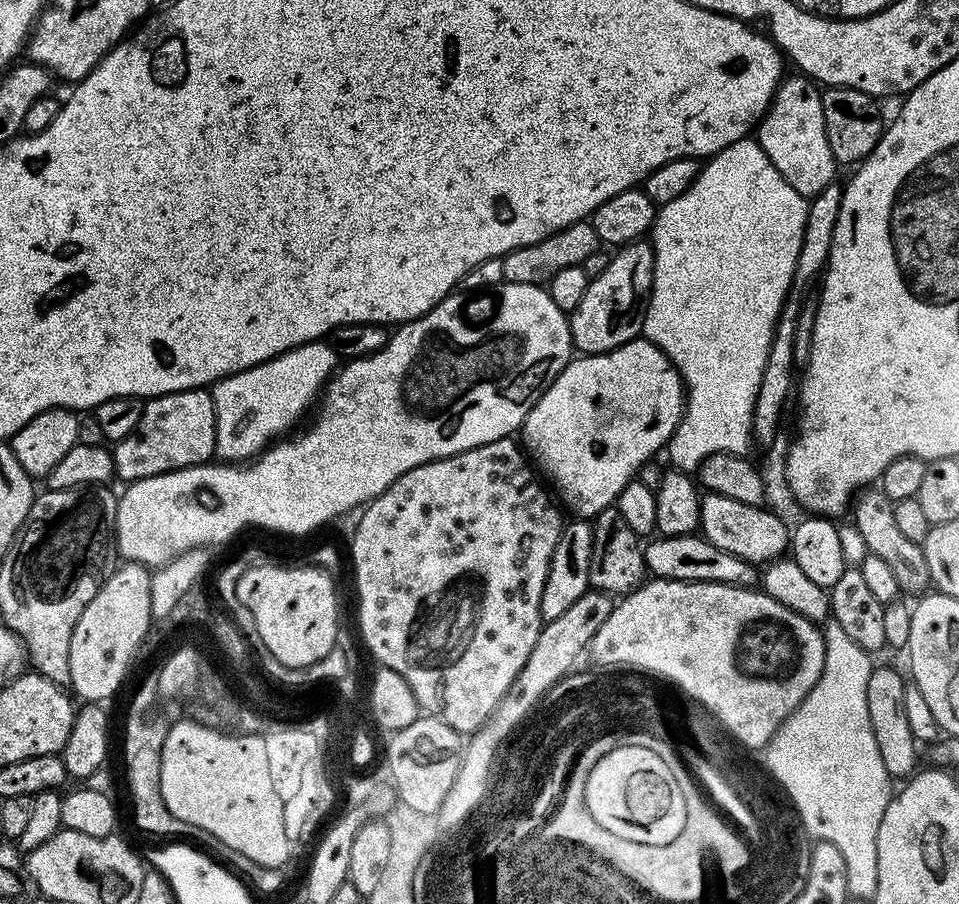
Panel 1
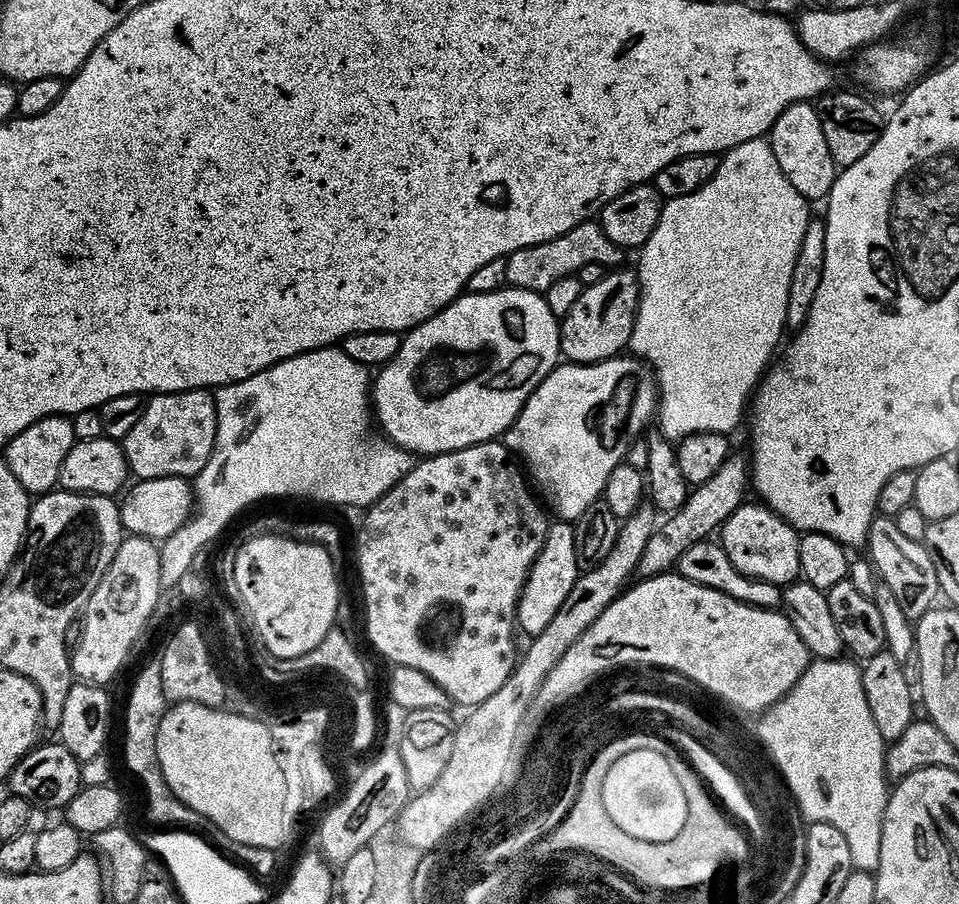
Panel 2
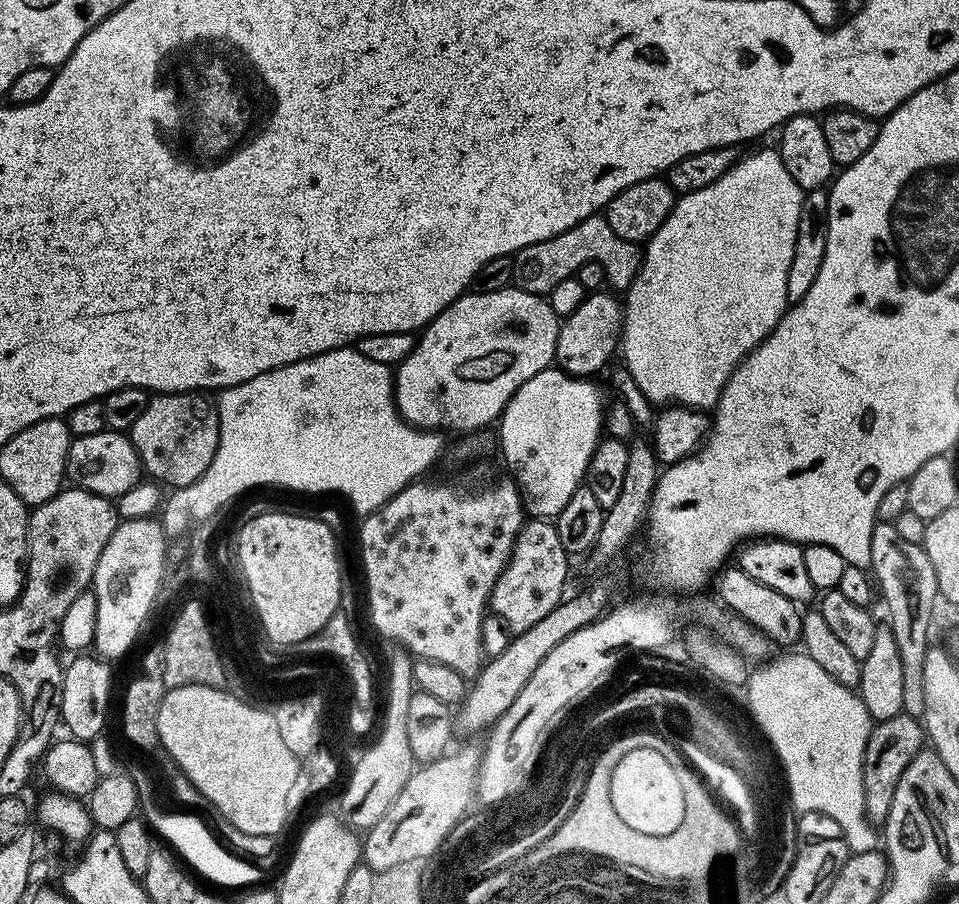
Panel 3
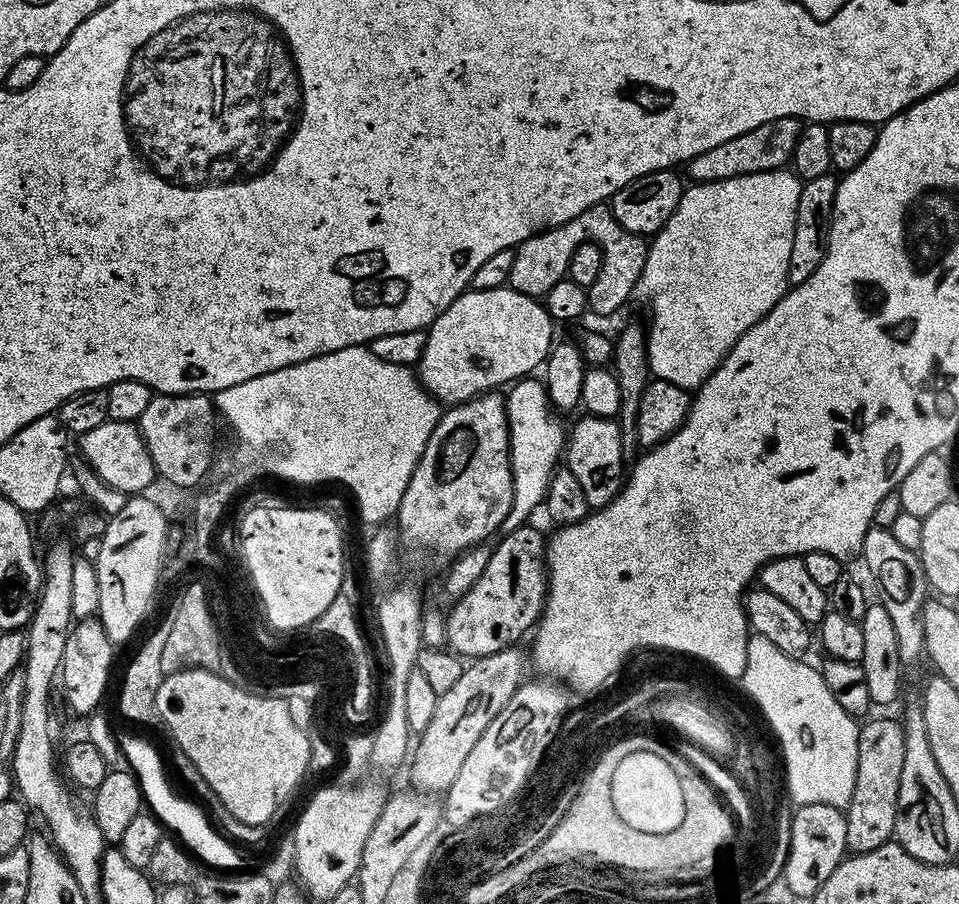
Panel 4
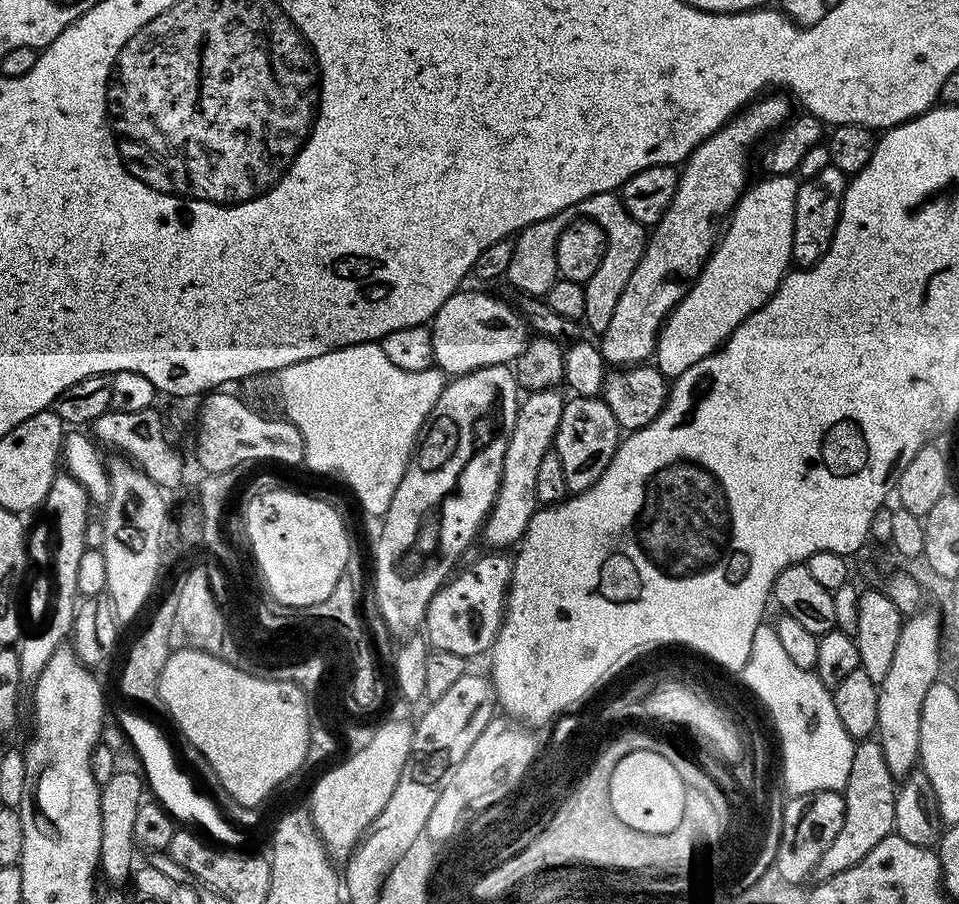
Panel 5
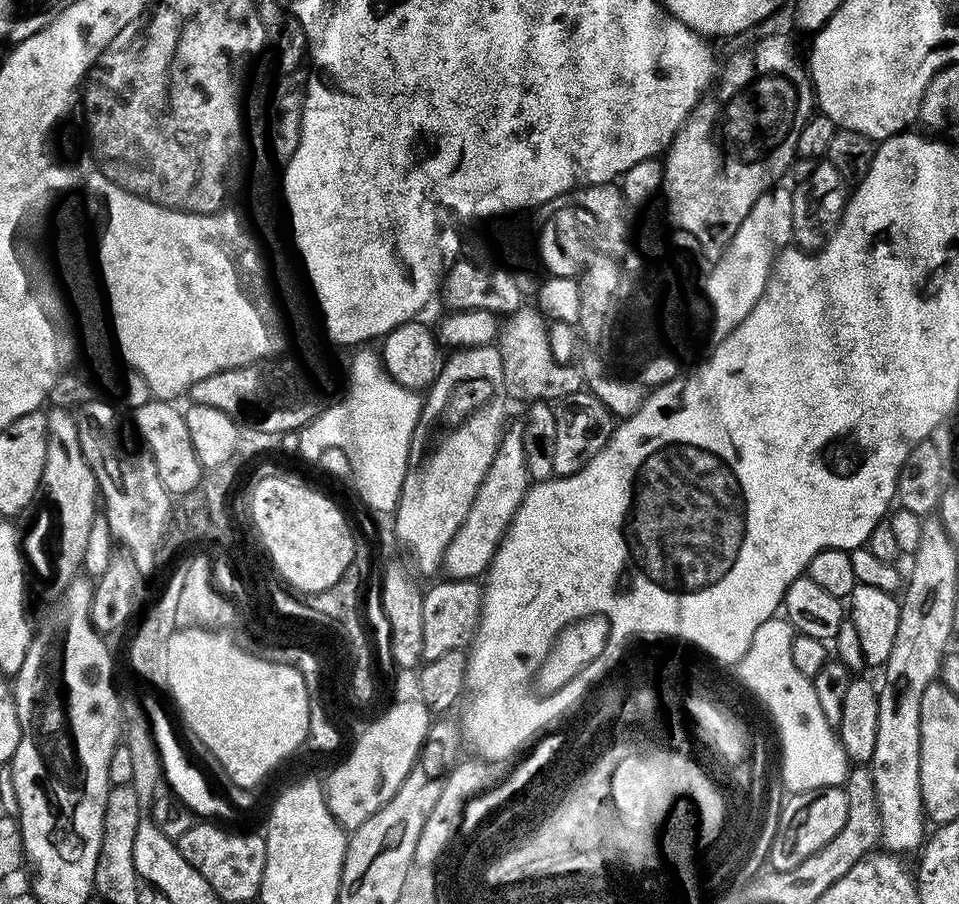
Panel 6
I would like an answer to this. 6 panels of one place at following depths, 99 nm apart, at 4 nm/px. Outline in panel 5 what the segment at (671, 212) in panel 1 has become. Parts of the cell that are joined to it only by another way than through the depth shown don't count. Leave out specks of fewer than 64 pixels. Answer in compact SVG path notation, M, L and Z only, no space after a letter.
M769 175L764 179L768 180L753 183L740 197L711 256L702 265L700 281L664 321L654 353L655 367L664 376L681 376L694 362L702 362L715 352L749 314L774 295L789 271L798 184L792 176Z

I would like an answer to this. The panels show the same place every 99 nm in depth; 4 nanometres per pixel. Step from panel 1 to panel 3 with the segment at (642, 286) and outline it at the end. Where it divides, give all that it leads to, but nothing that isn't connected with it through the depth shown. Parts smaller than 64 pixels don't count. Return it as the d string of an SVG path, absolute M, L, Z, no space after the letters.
M597 290L585 295L582 306L578 306L578 310L574 310L574 314L563 317L560 320L555 363L568 375L581 378L595 377L597 375L595 372L603 373L613 357L617 355L620 347L620 334L624 323L624 313L621 301L619 299L616 301L611 295L615 296L608 290Z

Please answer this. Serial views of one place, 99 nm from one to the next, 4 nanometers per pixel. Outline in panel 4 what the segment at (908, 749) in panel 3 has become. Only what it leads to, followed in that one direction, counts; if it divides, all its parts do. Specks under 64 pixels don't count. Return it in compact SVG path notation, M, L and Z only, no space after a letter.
M876 716L860 724L858 734L858 774L854 774L854 794L844 812L848 852L869 852L889 843L896 830L898 786L905 783L908 745L899 719Z

